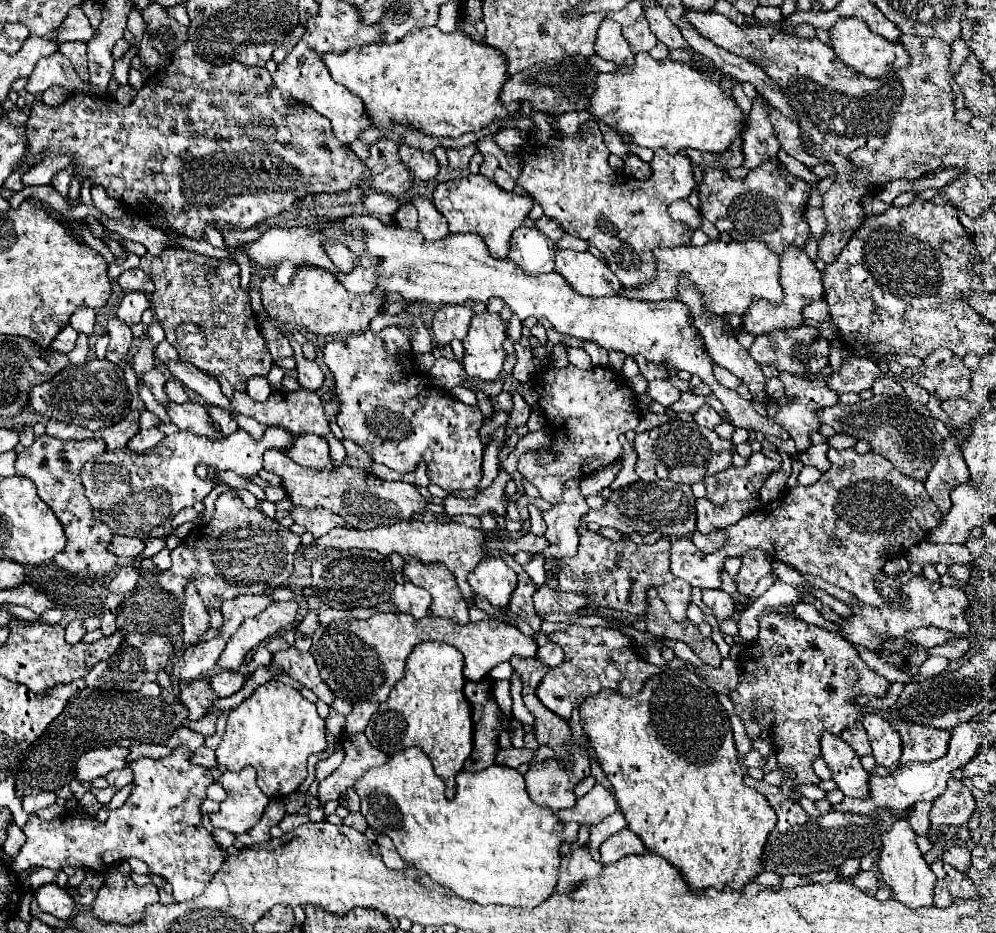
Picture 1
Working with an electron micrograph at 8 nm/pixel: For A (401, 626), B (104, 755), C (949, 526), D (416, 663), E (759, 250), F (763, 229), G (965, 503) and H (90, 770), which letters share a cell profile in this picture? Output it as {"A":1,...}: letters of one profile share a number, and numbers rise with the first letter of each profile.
{"A":1,"B":2,"C":3,"D":4,"E":5,"F":6,"G":3,"H":2}

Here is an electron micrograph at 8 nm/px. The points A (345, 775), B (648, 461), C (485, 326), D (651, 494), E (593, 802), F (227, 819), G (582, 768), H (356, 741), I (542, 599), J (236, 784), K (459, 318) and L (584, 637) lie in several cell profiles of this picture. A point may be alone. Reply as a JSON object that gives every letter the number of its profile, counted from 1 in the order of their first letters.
{"A":1,"B":2,"C":3,"D":4,"E":5,"F":6,"G":7,"H":1,"I":8,"J":6,"K":9,"L":10}

